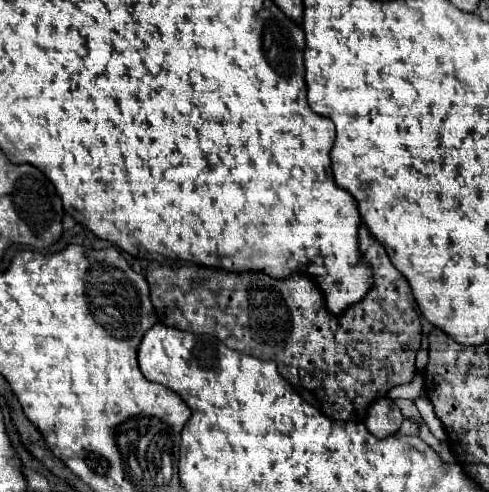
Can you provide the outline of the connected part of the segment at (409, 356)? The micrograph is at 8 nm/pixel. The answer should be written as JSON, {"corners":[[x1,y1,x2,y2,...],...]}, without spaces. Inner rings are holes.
{"corners":[[365,226,359,228,361,252,371,260,375,284,369,294,355,306,347,308,343,316,331,316,325,300,313,278,293,274,285,280,273,280,261,272,233,274,223,270,197,268,193,264,151,264,145,278,151,288,151,300,157,310,159,322,171,328,187,330,193,334,213,334,225,346,247,352,259,360,277,362,279,374,295,388,305,390,305,402,315,406,331,420,365,422,367,408,381,396,385,398,391,388,407,384,415,376,415,354,421,344,421,324,415,308,413,292,405,276,391,264,385,248,369,234]]}

